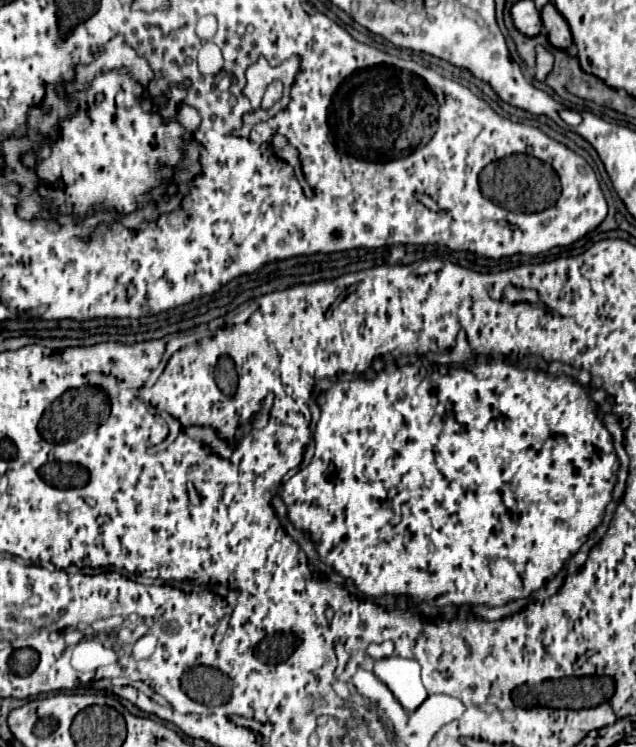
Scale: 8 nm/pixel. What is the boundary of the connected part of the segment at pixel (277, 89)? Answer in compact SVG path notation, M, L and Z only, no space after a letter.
M276 81L272 85L268 85L266 93L264 93L264 99L262 99L261 108L263 110L271 109L274 104L282 99L282 83Z

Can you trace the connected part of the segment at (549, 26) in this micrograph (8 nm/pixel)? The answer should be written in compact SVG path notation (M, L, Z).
M546 3L540 15L542 15L546 35L548 35L548 43L560 51L568 51L572 47L572 35L560 11L552 3Z

